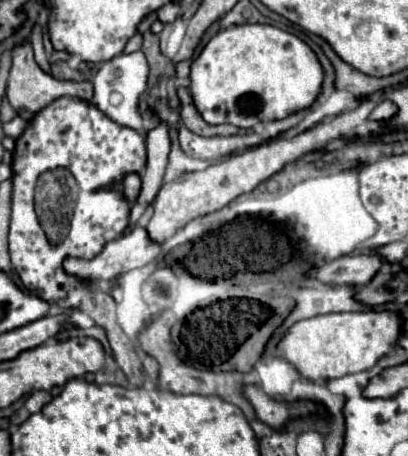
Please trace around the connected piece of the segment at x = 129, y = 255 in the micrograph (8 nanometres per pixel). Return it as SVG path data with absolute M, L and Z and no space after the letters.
M136 227L130 233L126 233L124 237L118 237L114 241L106 243L106 247L94 259L66 258L64 260L64 270L68 275L74 275L76 279L82 279L82 283L106 283L106 281L112 281L116 275L122 275L122 273L126 273L134 267L146 265L158 253L160 253L160 245L156 245L148 239L148 233L146 233L144 227Z

